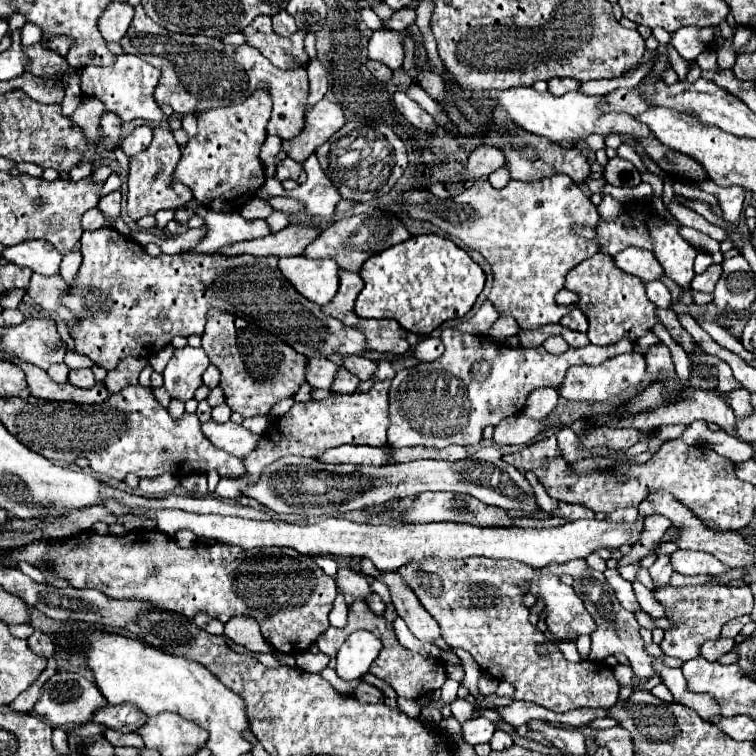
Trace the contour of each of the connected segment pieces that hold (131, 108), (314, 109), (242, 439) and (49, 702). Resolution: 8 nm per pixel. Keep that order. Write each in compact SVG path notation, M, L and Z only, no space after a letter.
M121 54L117 56L115 64L109 68L103 68L103 66L81 68L81 90L85 96L99 98L105 104L105 108L111 112L117 112L123 122L131 122L135 118L163 122L167 120L167 116L161 112L161 108L153 98L155 86L159 84L159 76L161 72L151 64L147 64L145 60L141 60L139 56Z
M321 98L315 106L311 106L305 114L305 128L299 136L291 140L283 140L281 150L287 152L295 162L305 162L323 142L327 142L341 126L345 124L345 116L339 104Z
M209 420L209 422L201 424L201 430L217 448L221 448L227 454L237 456L237 458L249 456L255 450L255 446L259 446L259 440L261 440L259 434L253 434L247 428L243 428L241 424L235 424L231 420L225 424L217 424L217 422Z
M57 672L53 678L49 678L45 684L43 684L43 690L41 690L41 696L39 700L35 702L33 710L37 716L45 718L47 722L51 724L57 724L57 726L67 726L67 724L87 724L91 720L91 714L93 710L105 706L107 700L105 696L99 692L99 688L85 680L83 676L75 674L75 672Z

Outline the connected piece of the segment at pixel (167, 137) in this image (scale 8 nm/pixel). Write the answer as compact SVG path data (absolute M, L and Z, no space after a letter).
M153 128L153 140L151 144L131 156L131 170L129 170L129 190L127 190L127 212L131 216L131 220L139 220L147 214L157 214L159 210L175 210L179 206L185 206L189 204L189 200L193 198L191 190L179 182L173 180L171 172L175 170L177 162L179 162L179 156L181 156L181 150L179 150L179 144L173 136L173 132L169 128Z

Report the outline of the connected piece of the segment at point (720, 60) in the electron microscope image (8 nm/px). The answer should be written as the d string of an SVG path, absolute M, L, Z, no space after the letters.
M733 37L724 40L723 47L717 52L717 63L720 69L732 69L737 55L733 52Z

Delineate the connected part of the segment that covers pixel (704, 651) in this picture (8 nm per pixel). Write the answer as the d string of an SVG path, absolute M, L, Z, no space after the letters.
M717 638L717 640L707 640L703 646L701 646L701 656L709 662L715 662L719 656L731 652L735 640L731 638Z

